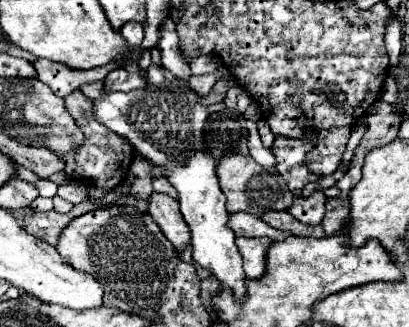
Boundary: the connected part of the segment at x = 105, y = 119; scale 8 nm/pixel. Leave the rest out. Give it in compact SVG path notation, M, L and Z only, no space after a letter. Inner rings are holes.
M178 78L172 82L164 80L162 86L148 82L146 88L132 90L128 94L104 94L94 102L94 116L108 130L130 142L138 156L162 168L162 174L178 192L180 212L190 226L194 262L210 270L222 286L232 288L234 296L240 300L244 296L246 274L242 270L240 252L234 244L234 232L228 228L226 198L218 186L216 158L212 158L212 154L204 154L204 134L210 112L208 106L200 104L202 96L204 94L190 90L190 86Z

